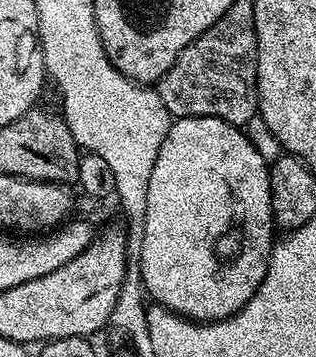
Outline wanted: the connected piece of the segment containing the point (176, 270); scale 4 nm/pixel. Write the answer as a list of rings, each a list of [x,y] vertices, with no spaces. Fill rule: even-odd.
[[[180,118],[171,121],[168,128],[168,136],[164,136],[164,144],[160,144],[160,156],[156,156],[156,164],[152,164],[152,180],[148,180],[147,216],[144,219],[144,242],[140,253],[142,265],[143,284],[145,293],[159,306],[171,310],[173,314],[181,314],[183,318],[189,318],[191,322],[223,322],[226,318],[232,318],[239,310],[252,300],[252,296],[260,288],[264,276],[268,272],[270,263],[270,251],[275,245],[276,227],[274,225],[274,213],[270,205],[270,167],[252,148],[245,133],[239,127],[228,124],[219,118]]]

